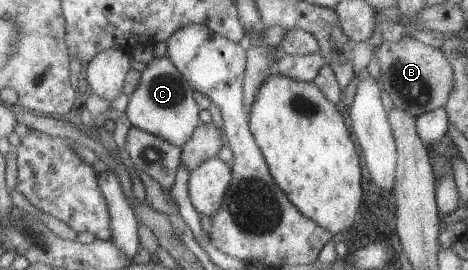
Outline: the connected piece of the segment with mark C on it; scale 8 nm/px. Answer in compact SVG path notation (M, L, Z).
M170 56L153 59L142 71L139 88L129 95L125 114L132 125L156 134L171 144L183 148L201 126L201 107L197 104L194 88Z

